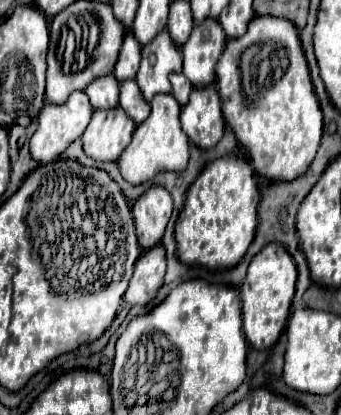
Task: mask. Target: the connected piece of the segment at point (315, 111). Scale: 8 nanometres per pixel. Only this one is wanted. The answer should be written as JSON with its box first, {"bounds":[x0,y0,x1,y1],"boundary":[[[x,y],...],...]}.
{"bounds":[217,17,323,179],"boundary":[[[253,17],[243,37],[227,41],[217,63],[217,87],[225,121],[249,151],[259,175],[267,179],[295,179],[307,171],[319,149],[323,113],[297,27],[289,19]]]}

